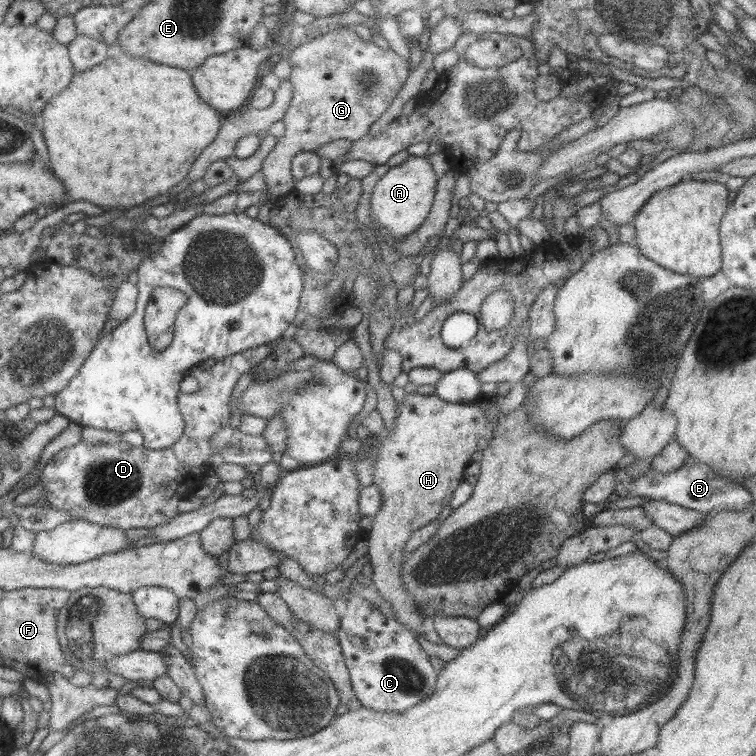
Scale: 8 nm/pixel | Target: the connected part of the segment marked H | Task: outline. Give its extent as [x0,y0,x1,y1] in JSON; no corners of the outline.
[366,392,495,634]

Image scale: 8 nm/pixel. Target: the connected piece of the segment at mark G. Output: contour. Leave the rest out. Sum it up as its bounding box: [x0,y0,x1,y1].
[261,28,411,198]

